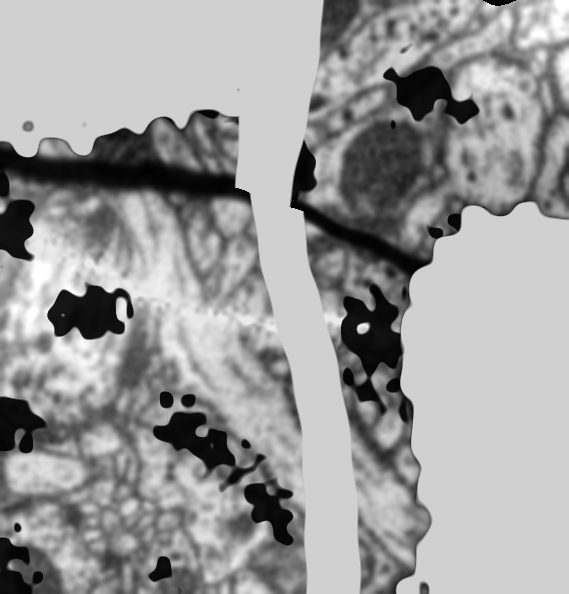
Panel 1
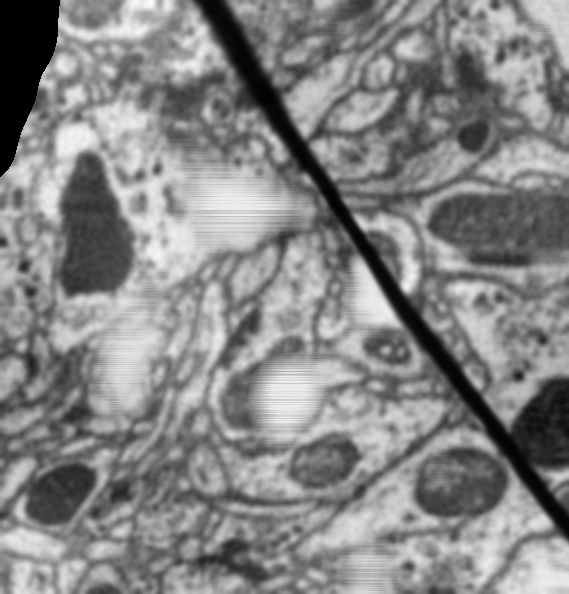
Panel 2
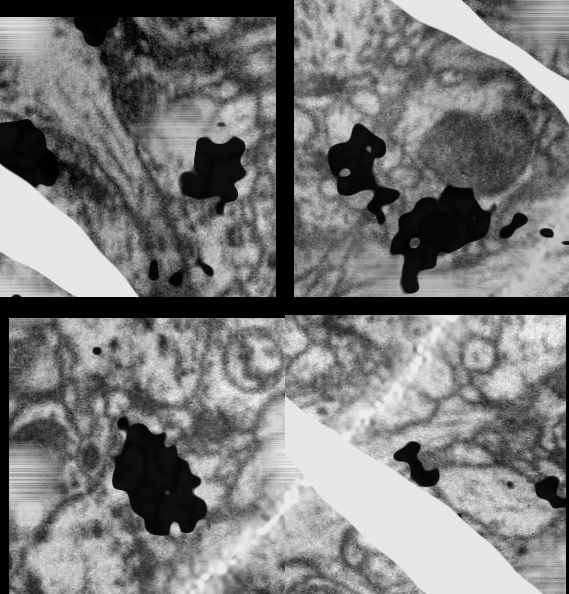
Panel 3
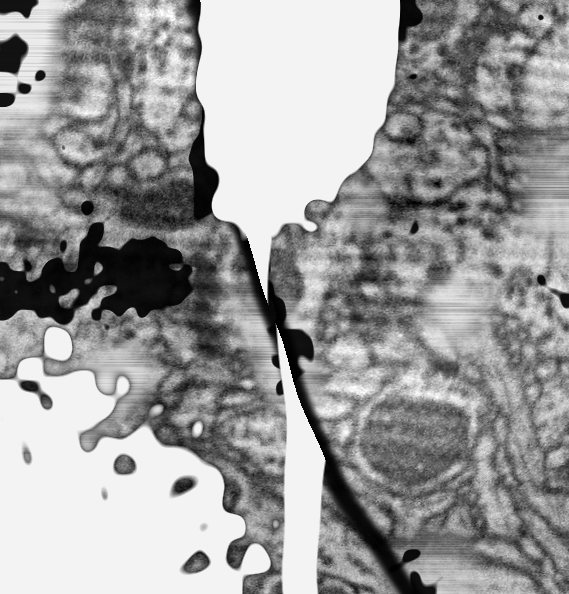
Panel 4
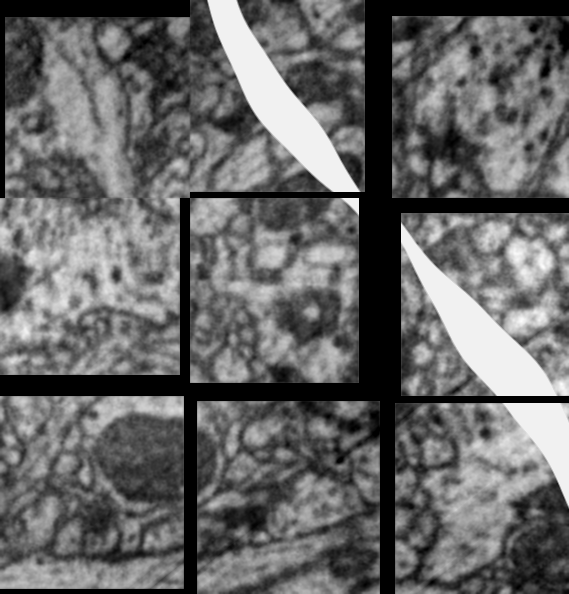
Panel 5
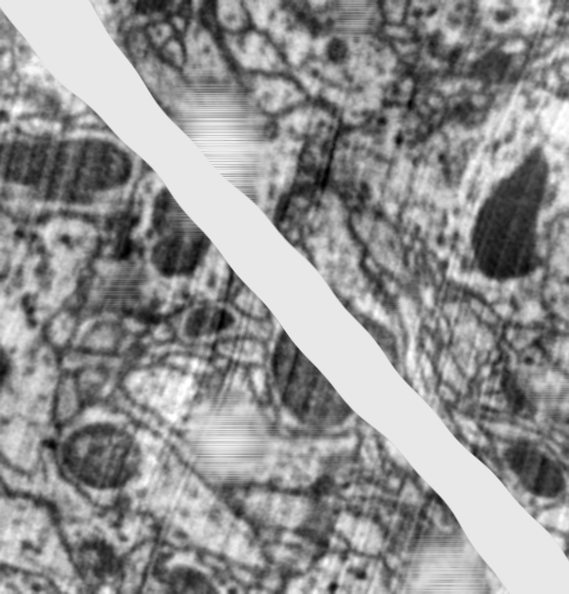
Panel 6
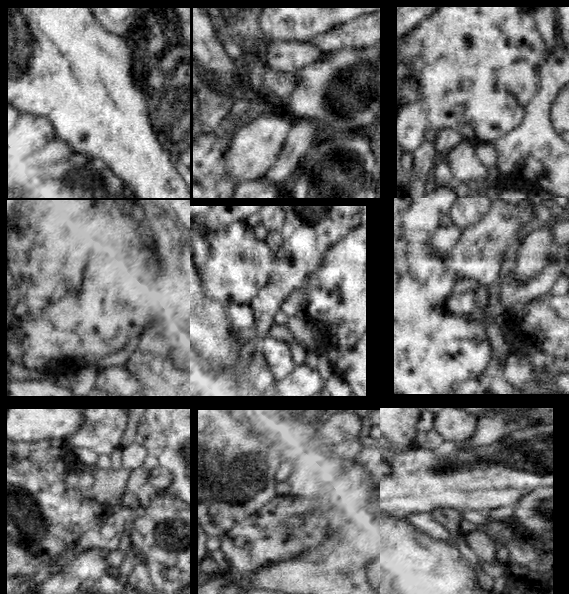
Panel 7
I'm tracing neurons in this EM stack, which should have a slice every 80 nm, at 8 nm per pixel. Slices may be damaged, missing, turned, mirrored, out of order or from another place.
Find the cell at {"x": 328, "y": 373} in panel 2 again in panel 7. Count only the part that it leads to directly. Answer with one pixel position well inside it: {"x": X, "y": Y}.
{"x": 304, "y": 382}

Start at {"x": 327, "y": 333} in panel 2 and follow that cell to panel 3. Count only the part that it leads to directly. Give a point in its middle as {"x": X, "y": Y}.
{"x": 288, "y": 340}

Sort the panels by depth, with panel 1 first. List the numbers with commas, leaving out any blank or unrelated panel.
1, 7, 3, 5, 4, 6, 2

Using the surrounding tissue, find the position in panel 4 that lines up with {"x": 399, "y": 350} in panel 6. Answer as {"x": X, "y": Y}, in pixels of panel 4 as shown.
{"x": 466, "y": 428}

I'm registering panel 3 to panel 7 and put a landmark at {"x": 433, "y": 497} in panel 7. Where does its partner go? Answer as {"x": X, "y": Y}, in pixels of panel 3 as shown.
{"x": 480, "y": 433}

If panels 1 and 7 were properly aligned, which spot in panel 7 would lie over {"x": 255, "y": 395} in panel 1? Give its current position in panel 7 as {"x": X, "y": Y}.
{"x": 220, "y": 335}

